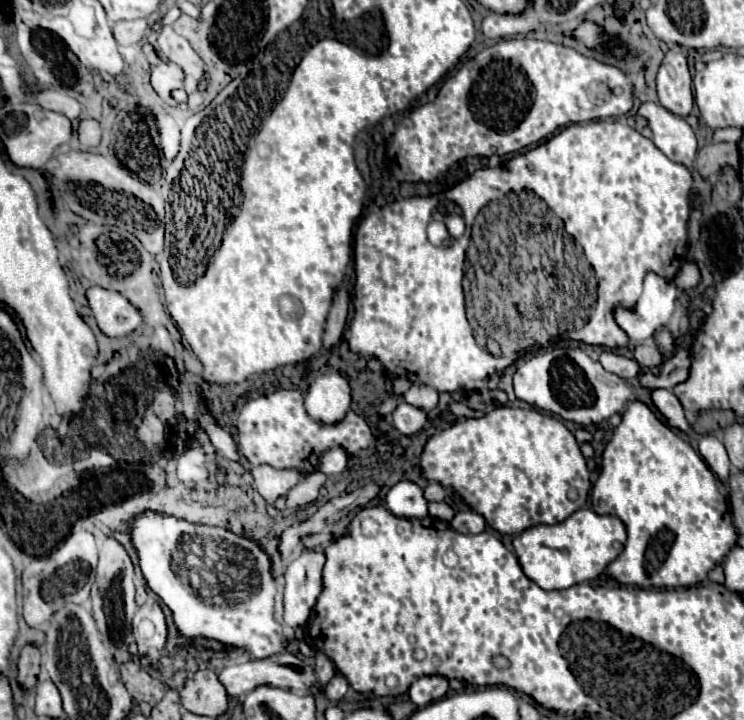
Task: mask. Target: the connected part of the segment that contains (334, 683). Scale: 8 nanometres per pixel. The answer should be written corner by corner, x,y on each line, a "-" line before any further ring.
334,674
334,678
332,678
332,680
328,682
328,686
324,688
324,696
334,704
334,702
338,702
338,700
348,692
348,688
350,688
348,680
342,678
340,674

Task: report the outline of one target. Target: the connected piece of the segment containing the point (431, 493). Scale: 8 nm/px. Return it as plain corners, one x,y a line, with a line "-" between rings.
430,482
426,488
424,488
424,498
428,500
428,502
442,502
444,500
444,488
440,486
440,484
436,484
436,482

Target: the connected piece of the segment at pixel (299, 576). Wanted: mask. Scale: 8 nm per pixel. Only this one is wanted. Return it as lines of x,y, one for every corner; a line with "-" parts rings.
308,552
302,554
288,566
284,578
284,622
292,628
302,626
320,592
322,592
322,566
324,566
324,552

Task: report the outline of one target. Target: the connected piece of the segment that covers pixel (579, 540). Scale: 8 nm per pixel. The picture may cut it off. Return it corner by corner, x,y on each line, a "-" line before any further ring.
580,508
568,520
554,526
534,526
512,540
514,554
524,574
544,590
562,590
598,578
604,568
622,552
626,528
616,516
598,516
590,508

